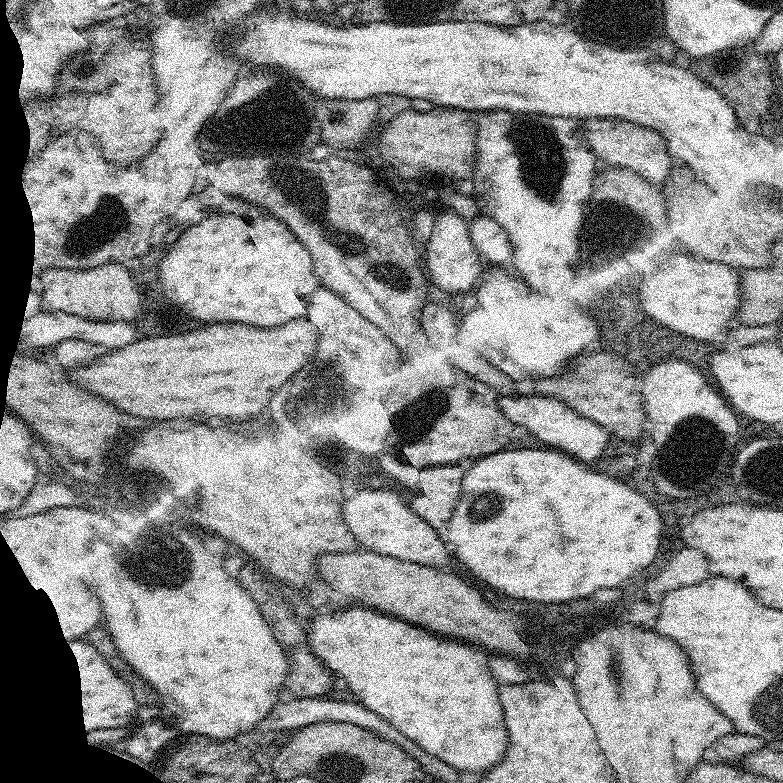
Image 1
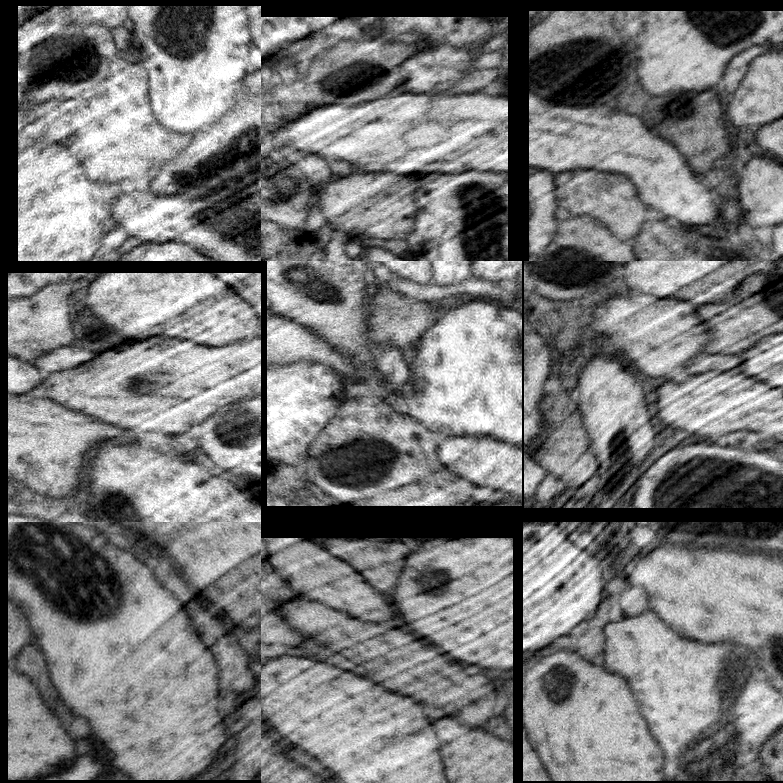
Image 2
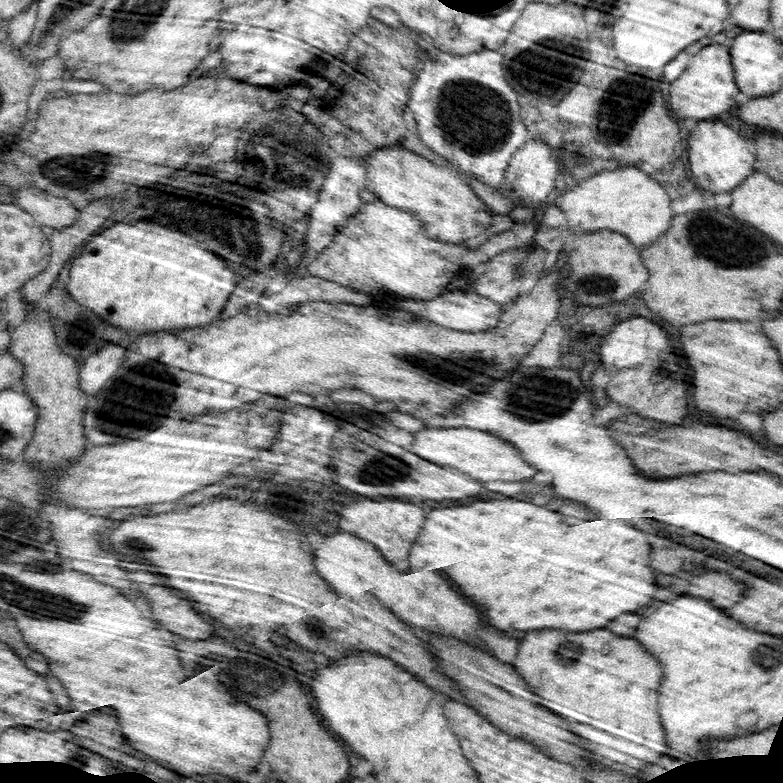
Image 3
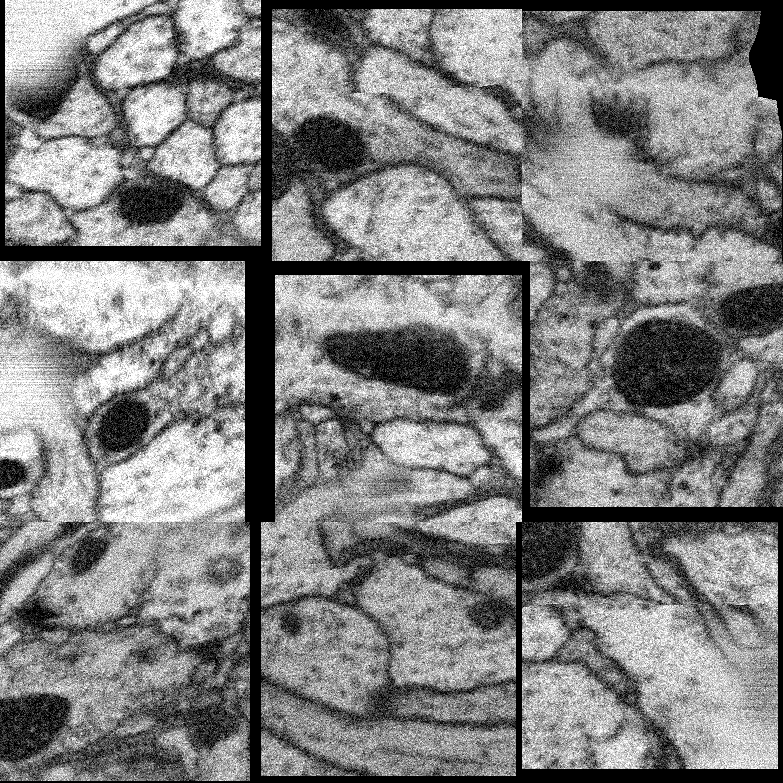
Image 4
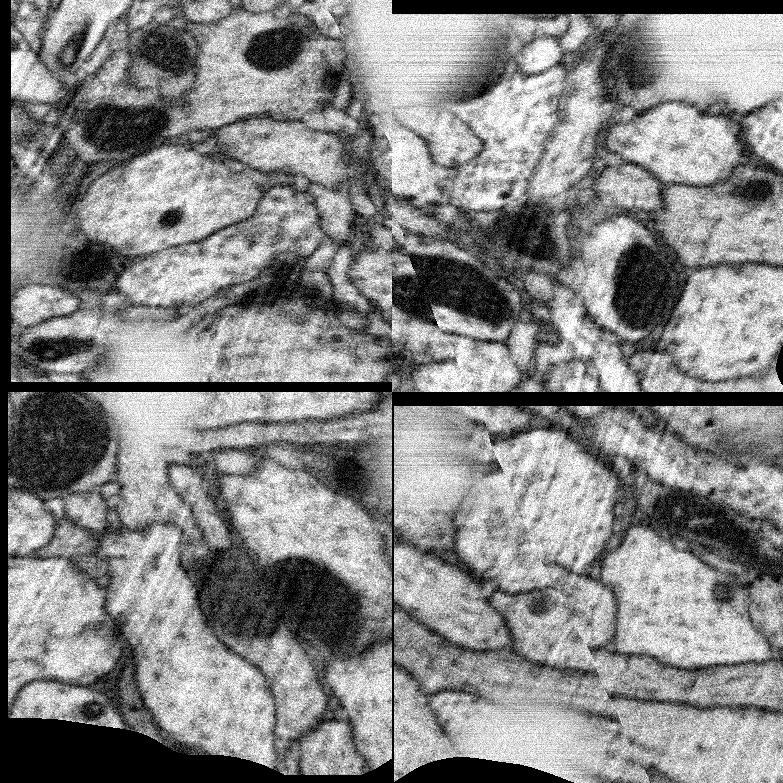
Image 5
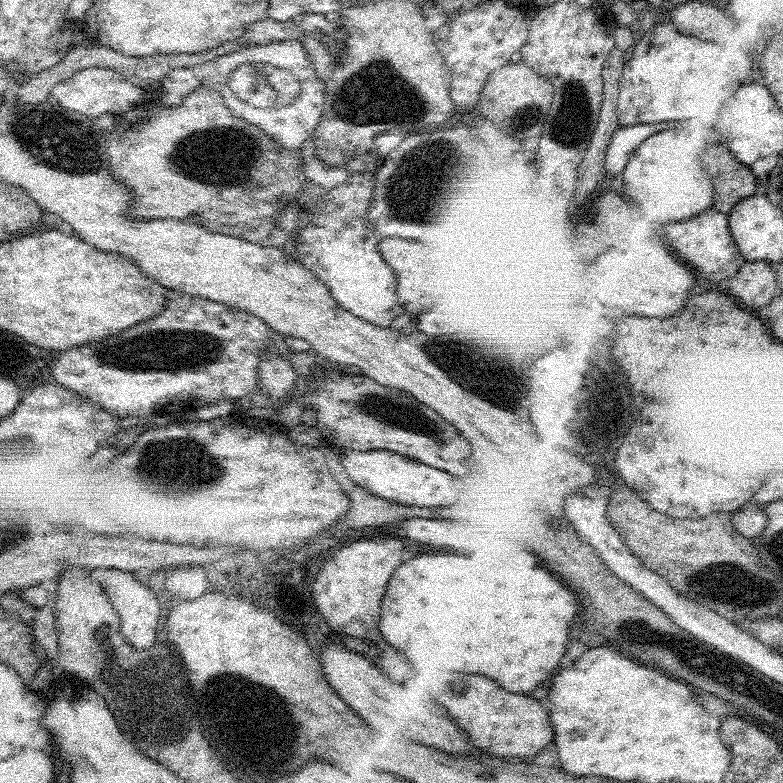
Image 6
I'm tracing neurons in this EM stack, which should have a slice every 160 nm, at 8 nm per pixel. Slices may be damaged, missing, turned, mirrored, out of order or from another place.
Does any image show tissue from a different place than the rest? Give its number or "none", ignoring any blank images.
none

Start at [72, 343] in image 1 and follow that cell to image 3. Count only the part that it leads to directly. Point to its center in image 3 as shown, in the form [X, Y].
[9, 423]

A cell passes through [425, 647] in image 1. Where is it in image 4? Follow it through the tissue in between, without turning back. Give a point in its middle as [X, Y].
[429, 256]

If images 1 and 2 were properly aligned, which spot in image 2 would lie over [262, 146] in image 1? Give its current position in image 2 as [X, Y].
[227, 195]

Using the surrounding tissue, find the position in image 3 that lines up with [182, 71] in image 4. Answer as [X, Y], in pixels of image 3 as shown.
[734, 108]

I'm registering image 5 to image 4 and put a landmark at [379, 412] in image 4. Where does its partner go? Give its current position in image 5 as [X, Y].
[435, 358]

